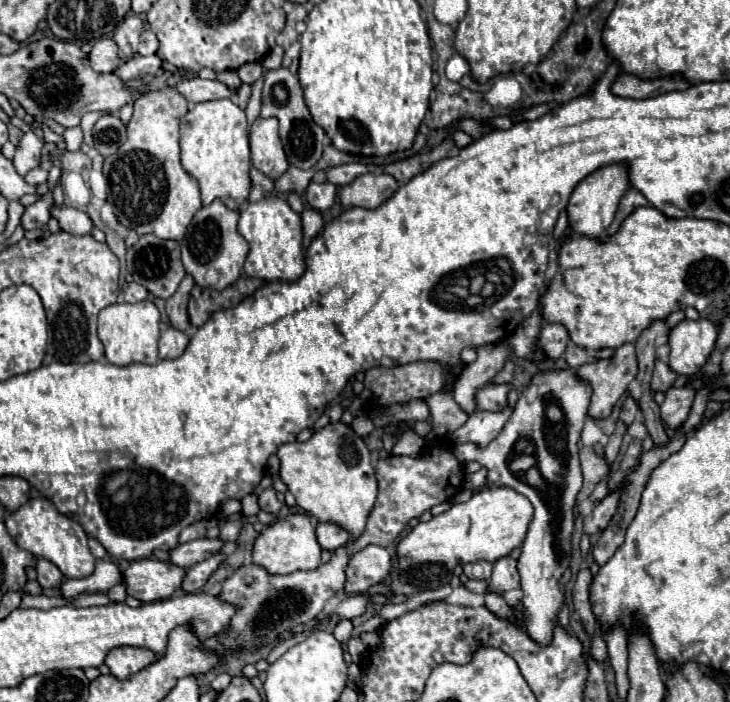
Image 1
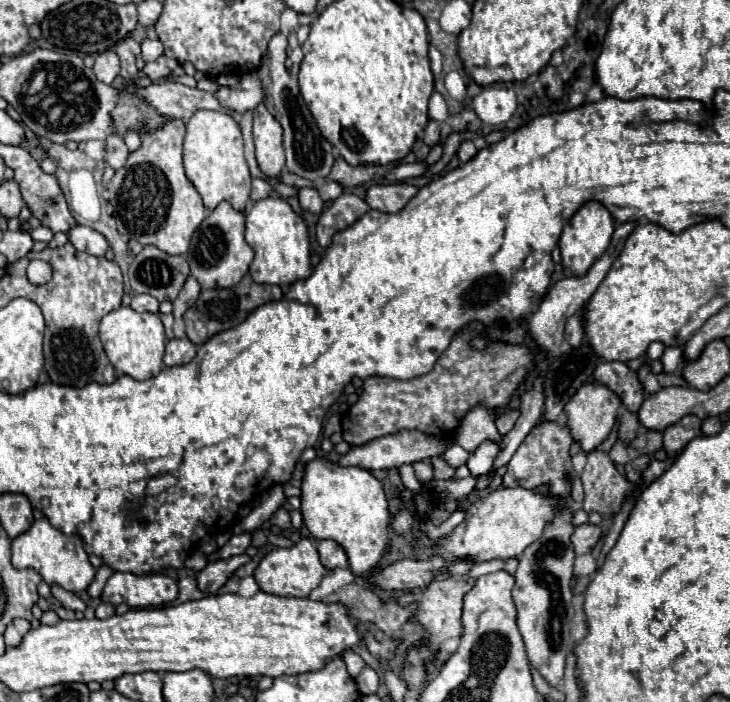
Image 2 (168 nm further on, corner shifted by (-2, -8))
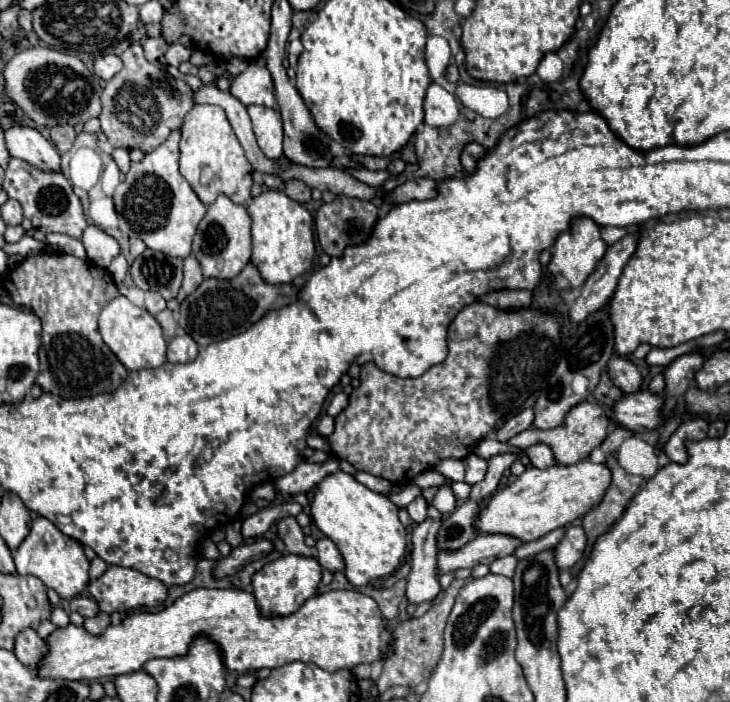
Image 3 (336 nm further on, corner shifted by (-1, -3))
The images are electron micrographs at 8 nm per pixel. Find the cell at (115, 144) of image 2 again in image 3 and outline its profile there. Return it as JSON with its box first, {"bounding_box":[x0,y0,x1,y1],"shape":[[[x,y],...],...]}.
{"bounding_box":[113,149,129,173],"shape":[[[115,149],[113,151],[113,159],[115,159],[115,163],[119,165],[119,169],[121,169],[121,173],[125,173],[125,171],[129,171],[129,151],[127,149]]]}

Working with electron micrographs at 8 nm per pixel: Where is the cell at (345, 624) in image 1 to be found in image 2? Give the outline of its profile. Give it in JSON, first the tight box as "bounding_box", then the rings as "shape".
{"bounding_box":[342,650,364,678],"shape":[[[350,650],[350,652],[346,652],[342,658],[344,658],[346,666],[348,666],[348,672],[356,678],[356,676],[360,674],[360,670],[364,668],[364,660],[362,660],[356,652],[352,652],[352,650]]]}

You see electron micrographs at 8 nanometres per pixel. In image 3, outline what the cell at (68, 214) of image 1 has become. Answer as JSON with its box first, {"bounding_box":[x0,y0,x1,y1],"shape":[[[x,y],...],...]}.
{"bounding_box":[81,225,121,269],"shape":[[[89,225],[81,237],[85,249],[87,249],[87,255],[89,255],[89,261],[95,265],[95,267],[101,267],[101,269],[107,269],[111,265],[111,261],[121,253],[121,247],[119,243],[107,235],[103,229],[95,227],[95,225]]]}

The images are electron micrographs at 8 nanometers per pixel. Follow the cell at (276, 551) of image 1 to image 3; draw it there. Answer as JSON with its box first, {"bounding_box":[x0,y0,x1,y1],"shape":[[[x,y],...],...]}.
{"bounding_box":[253,555,321,617],"shape":[[[285,555],[277,561],[267,563],[261,571],[253,575],[253,595],[257,599],[259,613],[263,617],[285,617],[297,611],[309,597],[317,593],[321,581],[321,565],[313,557]]]}

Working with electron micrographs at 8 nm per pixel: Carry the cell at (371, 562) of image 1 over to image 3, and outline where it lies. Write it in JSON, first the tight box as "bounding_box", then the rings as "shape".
{"bounding_box":[437,533,523,573],"shape":[[[481,533],[475,541],[467,543],[459,551],[439,551],[437,569],[439,573],[453,573],[457,569],[471,569],[475,565],[491,565],[495,559],[513,555],[523,541],[511,535],[485,535]]]}

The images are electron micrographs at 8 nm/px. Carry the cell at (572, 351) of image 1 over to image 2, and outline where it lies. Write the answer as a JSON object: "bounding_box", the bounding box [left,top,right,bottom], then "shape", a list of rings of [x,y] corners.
{"bounding_box":[592,362,646,414],"shape":[[[600,362],[592,376],[596,382],[610,386],[630,412],[636,414],[640,410],[646,394],[636,372],[632,372],[624,362]]]}

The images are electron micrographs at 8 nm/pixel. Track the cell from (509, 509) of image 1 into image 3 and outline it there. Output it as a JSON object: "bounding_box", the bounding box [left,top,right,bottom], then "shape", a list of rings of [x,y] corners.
{"bounding_box":[475,457,611,543],"shape":[[[589,457],[573,465],[551,465],[547,469],[527,467],[507,489],[493,493],[481,509],[475,527],[481,533],[513,535],[525,543],[535,541],[557,527],[583,517],[605,495],[611,483],[611,471],[605,463],[593,463]]]}

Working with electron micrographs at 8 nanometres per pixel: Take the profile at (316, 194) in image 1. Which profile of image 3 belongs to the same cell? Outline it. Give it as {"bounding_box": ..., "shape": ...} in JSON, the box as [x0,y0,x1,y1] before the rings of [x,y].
{"bounding_box":[285,179,311,203],"shape":[[[289,179],[289,181],[285,181],[285,193],[291,199],[299,201],[299,203],[311,201],[311,189],[305,183],[301,183],[301,179]]]}

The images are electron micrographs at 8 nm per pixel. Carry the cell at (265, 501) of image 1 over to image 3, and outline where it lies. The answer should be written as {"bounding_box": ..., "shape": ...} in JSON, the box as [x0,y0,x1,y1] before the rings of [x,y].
{"bounding_box":[277,517,315,557],"shape":[[[285,517],[277,523],[279,529],[279,537],[285,543],[287,551],[293,555],[303,555],[303,557],[315,557],[313,551],[305,545],[305,535],[299,527],[299,523],[295,521],[295,517]]]}

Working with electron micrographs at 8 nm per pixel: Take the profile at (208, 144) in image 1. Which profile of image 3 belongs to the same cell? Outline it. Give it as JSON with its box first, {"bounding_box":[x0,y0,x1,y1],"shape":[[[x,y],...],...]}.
{"bounding_box":[181,105,253,205],"shape":[[[195,105],[183,121],[181,127],[181,175],[189,181],[191,189],[197,197],[211,205],[219,193],[225,193],[233,203],[247,203],[251,199],[251,185],[253,185],[253,167],[245,159],[243,147],[239,145],[233,129],[227,121],[227,115],[217,105]]]}

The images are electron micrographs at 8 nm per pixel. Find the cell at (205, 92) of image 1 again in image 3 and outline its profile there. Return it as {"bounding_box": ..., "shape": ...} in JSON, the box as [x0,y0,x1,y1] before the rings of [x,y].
{"bounding_box":[229,65,279,111],"shape":[[[249,65],[241,75],[235,77],[229,91],[243,105],[263,105],[275,111],[279,109],[277,99],[273,95],[273,77],[267,67]]]}

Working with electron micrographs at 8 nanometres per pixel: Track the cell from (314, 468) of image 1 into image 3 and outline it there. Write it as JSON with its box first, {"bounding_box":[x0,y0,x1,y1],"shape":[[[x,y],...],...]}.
{"bounding_box":[311,471,407,587],"shape":[[[343,471],[327,475],[313,495],[311,517],[341,551],[347,565],[345,577],[353,587],[363,587],[401,567],[407,553],[407,533],[399,521],[399,509],[385,495],[357,483],[353,475]]]}

